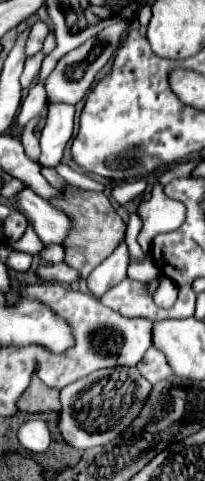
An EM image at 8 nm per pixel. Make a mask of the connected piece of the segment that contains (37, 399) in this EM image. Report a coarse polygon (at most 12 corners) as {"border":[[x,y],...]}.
{"border":[[34,373],[18,398],[18,410],[58,412],[58,390]]}

